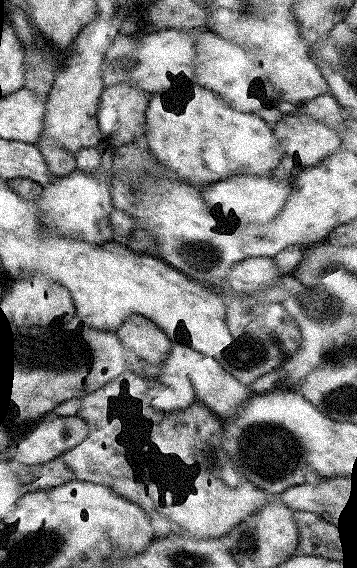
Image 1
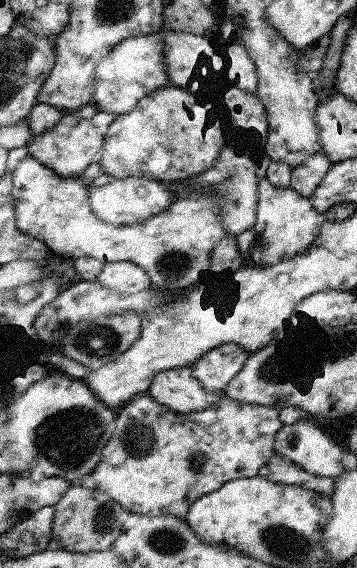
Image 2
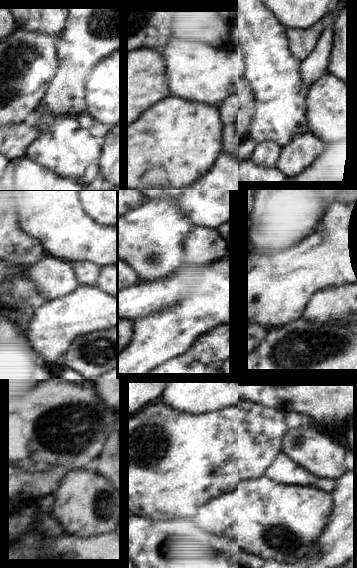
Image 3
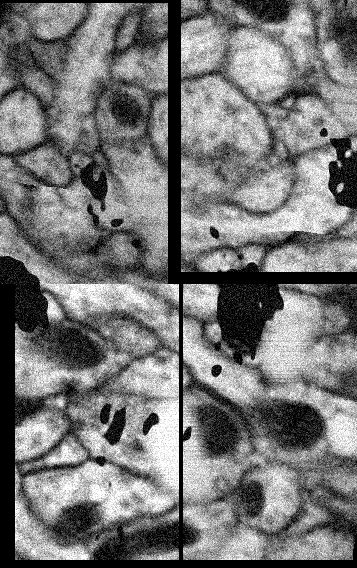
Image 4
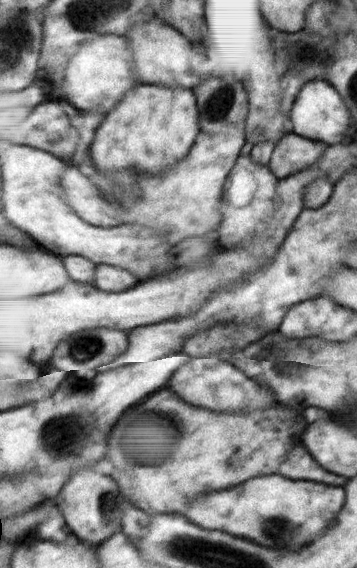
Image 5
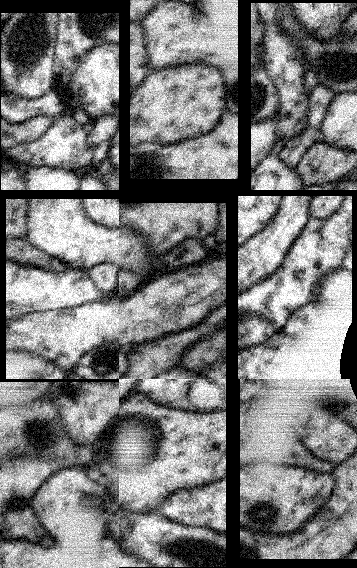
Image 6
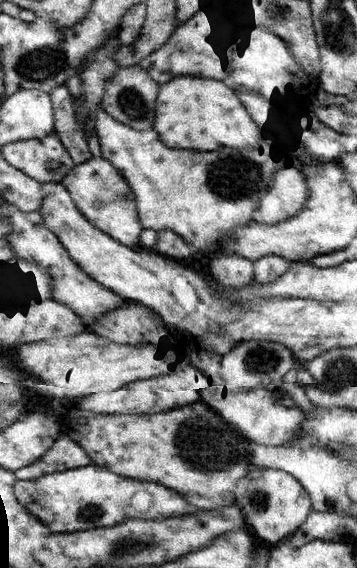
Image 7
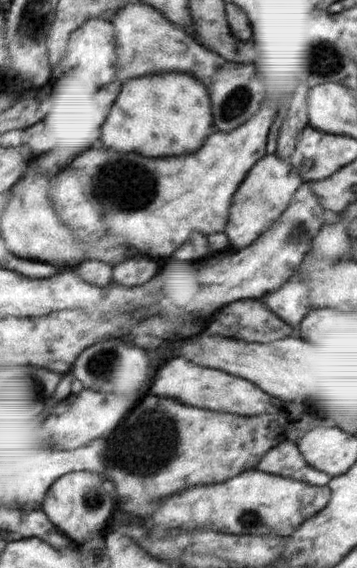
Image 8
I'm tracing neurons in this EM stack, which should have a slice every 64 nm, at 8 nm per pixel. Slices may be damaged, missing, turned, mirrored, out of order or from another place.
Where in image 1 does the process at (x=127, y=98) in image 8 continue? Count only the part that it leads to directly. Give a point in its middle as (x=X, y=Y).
(x=188, y=127)

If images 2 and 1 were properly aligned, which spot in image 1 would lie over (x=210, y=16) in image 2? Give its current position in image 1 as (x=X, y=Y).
(x=150, y=9)

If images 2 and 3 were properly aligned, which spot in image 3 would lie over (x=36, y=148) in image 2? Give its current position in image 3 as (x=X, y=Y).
(x=38, y=155)

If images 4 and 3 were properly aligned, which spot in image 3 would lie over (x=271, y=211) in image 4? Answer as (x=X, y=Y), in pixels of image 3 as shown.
(x=98, y=222)

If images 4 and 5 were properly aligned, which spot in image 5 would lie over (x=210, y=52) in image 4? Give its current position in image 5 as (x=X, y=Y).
(x=151, y=63)

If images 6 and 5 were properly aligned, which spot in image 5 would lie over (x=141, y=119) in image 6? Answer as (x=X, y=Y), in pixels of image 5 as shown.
(x=116, y=139)

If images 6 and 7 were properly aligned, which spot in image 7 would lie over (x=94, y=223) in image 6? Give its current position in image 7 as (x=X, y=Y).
(x=287, y=217)

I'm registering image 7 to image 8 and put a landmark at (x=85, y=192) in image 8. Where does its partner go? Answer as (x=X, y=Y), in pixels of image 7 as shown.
(x=277, y=188)

